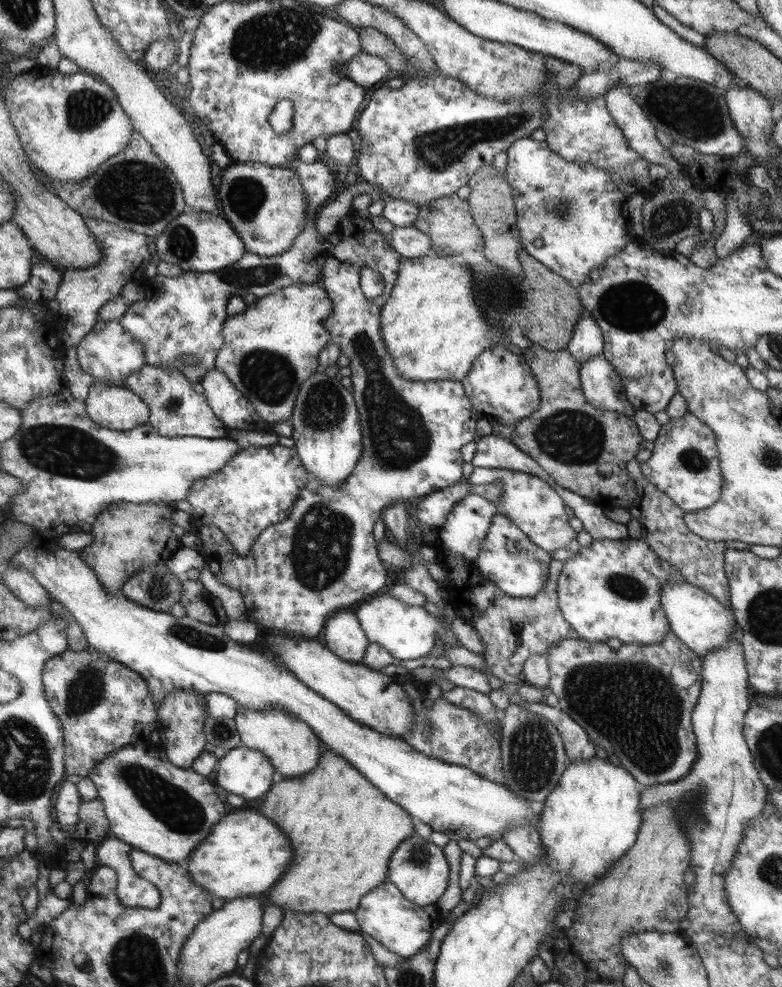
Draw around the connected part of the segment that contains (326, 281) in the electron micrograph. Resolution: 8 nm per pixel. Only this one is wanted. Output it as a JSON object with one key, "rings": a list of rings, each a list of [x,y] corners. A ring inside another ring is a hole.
{"rings":[[[353,208],[348,211],[347,215],[340,219],[339,228],[336,230],[336,233],[339,235],[339,242],[333,246],[333,260],[326,260],[325,266],[322,267],[320,282],[325,286],[326,292],[330,298],[332,298],[334,304],[333,311],[330,313],[329,318],[325,320],[325,327],[329,329],[331,342],[335,342],[336,346],[341,348],[341,353],[349,358],[347,372],[349,373],[349,377],[352,379],[354,385],[354,400],[356,400],[358,404],[362,433],[364,433],[364,452],[362,452],[362,456],[357,463],[357,468],[355,468],[353,474],[351,474],[347,480],[343,480],[341,484],[335,484],[335,486],[326,486],[314,478],[309,480],[308,485],[300,492],[300,498],[298,498],[293,511],[290,512],[289,518],[282,523],[266,527],[265,530],[261,532],[261,536],[255,540],[249,555],[244,556],[244,558],[240,558],[239,554],[231,545],[229,537],[227,537],[216,525],[203,524],[195,527],[195,533],[197,537],[200,538],[200,544],[202,544],[199,553],[202,554],[204,560],[206,560],[205,565],[211,570],[218,582],[222,582],[224,586],[230,586],[230,588],[240,590],[244,599],[248,619],[254,622],[259,622],[266,626],[266,628],[274,628],[280,630],[280,632],[288,632],[290,635],[304,636],[307,639],[316,639],[316,636],[320,634],[320,630],[325,627],[324,622],[327,622],[326,618],[332,616],[338,608],[348,609],[348,606],[352,606],[352,604],[360,604],[360,602],[364,602],[366,598],[370,598],[372,594],[376,594],[380,588],[384,588],[388,576],[386,576],[386,568],[384,568],[384,564],[382,564],[382,561],[378,558],[376,538],[372,536],[372,528],[374,528],[376,520],[380,520],[380,514],[383,514],[382,510],[386,508],[386,504],[394,504],[394,502],[398,502],[398,500],[407,500],[410,498],[418,498],[423,495],[429,495],[432,491],[452,487],[456,482],[460,482],[460,480],[462,480],[462,456],[460,456],[460,448],[462,448],[464,444],[468,444],[468,442],[474,442],[474,438],[476,438],[476,420],[478,420],[478,418],[483,418],[482,415],[480,415],[480,412],[473,408],[473,404],[469,400],[468,394],[465,393],[465,388],[460,381],[434,380],[433,382],[414,382],[404,380],[398,375],[398,370],[394,366],[393,360],[388,354],[382,340],[381,315],[379,310],[389,299],[393,287],[396,286],[401,254],[393,246],[389,247],[390,240],[387,235],[377,231],[366,217],[359,215]],[[363,266],[378,270],[381,277],[384,279],[385,287],[383,293],[380,296],[377,296],[377,298],[366,298],[360,289],[359,272],[360,268]]]}

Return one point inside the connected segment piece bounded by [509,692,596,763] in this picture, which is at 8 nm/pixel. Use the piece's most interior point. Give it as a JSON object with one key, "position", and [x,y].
{"position":[577,744]}

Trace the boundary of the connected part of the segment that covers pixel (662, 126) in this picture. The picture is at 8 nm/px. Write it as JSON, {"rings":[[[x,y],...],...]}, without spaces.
{"rings":[[[658,76],[645,85],[634,87],[633,93],[646,114],[650,114],[657,130],[668,134],[677,146],[692,146],[700,154],[738,154],[746,150],[742,135],[733,126],[724,94],[715,86],[694,78],[670,80]]]}

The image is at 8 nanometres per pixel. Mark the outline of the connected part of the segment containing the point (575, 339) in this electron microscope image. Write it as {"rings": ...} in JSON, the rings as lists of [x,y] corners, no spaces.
{"rings":[[[586,311],[573,326],[573,333],[566,349],[578,362],[583,363],[591,356],[598,356],[598,353],[603,352],[603,338],[602,329]]]}

